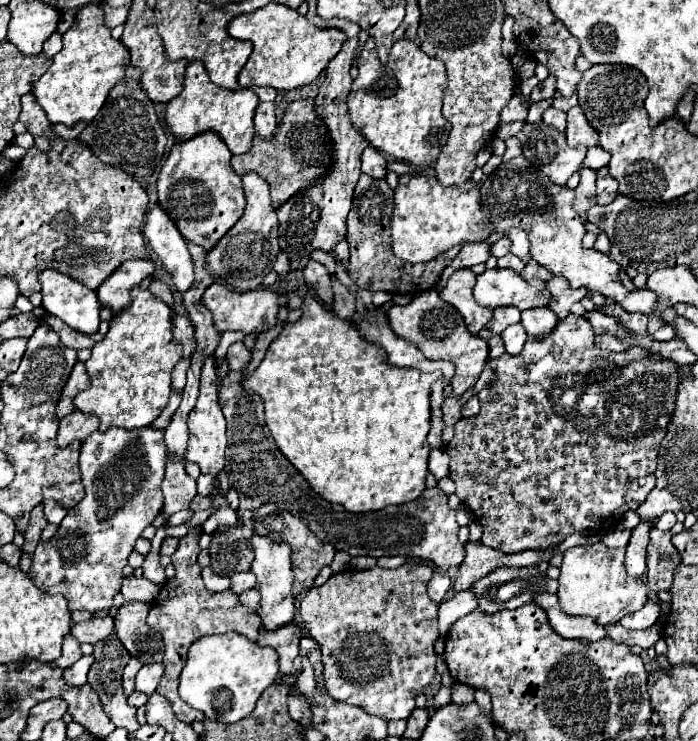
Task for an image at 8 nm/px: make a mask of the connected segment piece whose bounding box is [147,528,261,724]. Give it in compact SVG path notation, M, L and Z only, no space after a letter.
M189 528L189 534L185 538L181 538L177 552L171 556L173 566L175 566L175 576L161 586L161 592L153 600L151 612L149 612L149 618L147 618L149 626L159 630L161 636L163 636L163 642L165 642L165 658L163 658L165 674L161 678L161 684L159 684L157 692L163 694L173 704L173 712L177 714L177 718L181 722L187 722L187 724L191 724L195 720L205 720L205 714L193 710L177 694L179 674L185 666L189 646L195 640L199 640L201 636L225 634L225 632L237 632L237 634L247 636L249 640L257 640L257 634L259 634L259 628L261 628L261 618L255 614L255 610L243 606L239 602L237 594L233 594L231 590L215 594L215 592L209 592L205 588L201 577L202 567L197 563L197 556L199 556L199 550L201 550L199 548L199 536L201 534L203 534L203 528Z

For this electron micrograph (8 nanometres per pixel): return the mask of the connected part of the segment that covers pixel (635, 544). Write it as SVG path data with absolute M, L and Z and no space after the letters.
M643 520L635 526L629 546L627 546L627 558L625 558L625 568L633 576L643 576L647 570L647 544L649 544L649 532L657 524L655 520Z

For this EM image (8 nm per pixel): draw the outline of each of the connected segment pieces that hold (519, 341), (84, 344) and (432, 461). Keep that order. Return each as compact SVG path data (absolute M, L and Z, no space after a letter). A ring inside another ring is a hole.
M509 326L509 330L505 330L501 334L503 338L503 344L505 344L505 350L511 354L511 356L517 356L521 350L523 350L523 344L527 340L527 334L523 330L523 326Z
M47 316L45 322L49 322L49 326L59 334L61 342L67 346L67 348L73 348L73 350L81 350L81 348L93 348L95 342L83 334L83 332L77 332L69 326L65 326L65 322L61 322L57 316Z
M431 448L429 456L429 472L435 474L437 480L449 474L449 454L443 448Z

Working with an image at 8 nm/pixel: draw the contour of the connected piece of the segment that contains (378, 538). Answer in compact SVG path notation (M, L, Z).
M229 372L219 390L219 404L227 418L227 464L225 472L229 484L239 492L239 510L255 510L263 504L277 504L299 518L305 518L313 534L323 542L343 550L351 556L411 556L433 562L441 570L459 566L465 556L465 548L459 542L459 524L455 520L455 510L447 506L447 496L439 488L425 490L419 500L387 506L379 512L351 514L333 512L329 502L319 498L307 484L307 480L289 464L289 460L279 452L267 424L263 418L263 402L257 396L249 396L243 388L243 374Z

